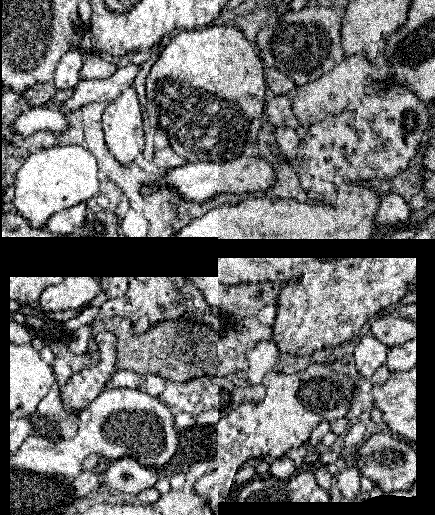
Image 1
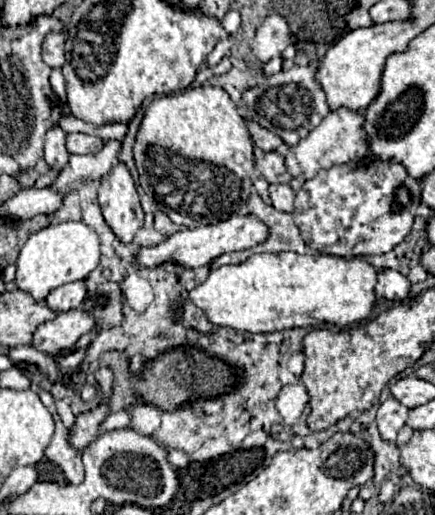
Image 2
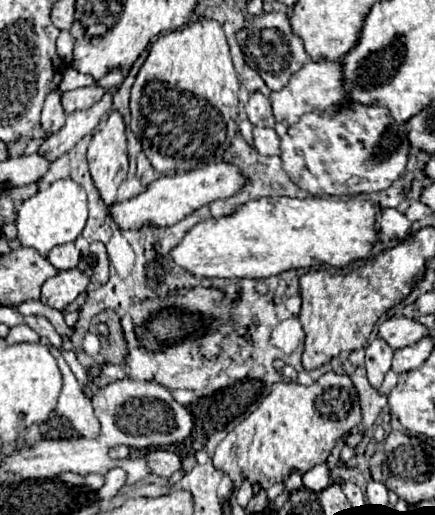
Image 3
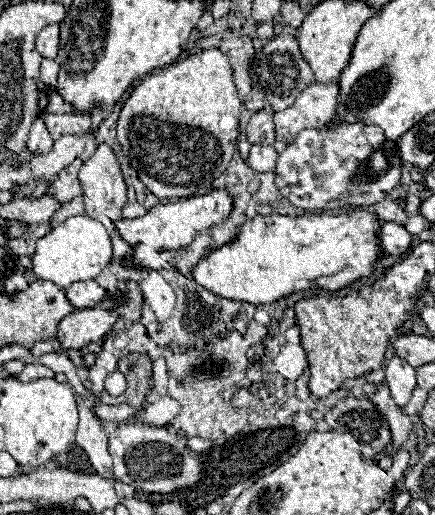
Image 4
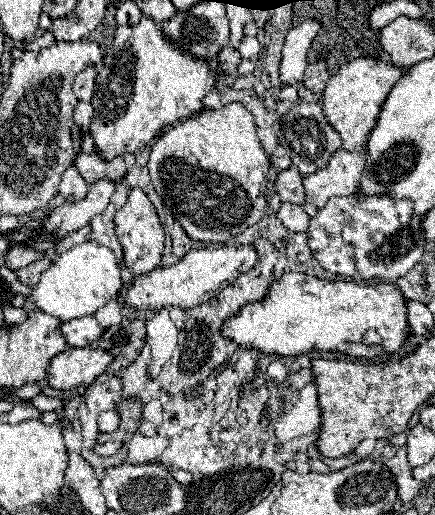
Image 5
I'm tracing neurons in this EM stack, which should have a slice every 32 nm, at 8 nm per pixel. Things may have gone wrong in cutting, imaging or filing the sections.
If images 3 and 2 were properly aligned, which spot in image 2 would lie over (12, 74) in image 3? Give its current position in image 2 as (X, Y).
(8, 108)

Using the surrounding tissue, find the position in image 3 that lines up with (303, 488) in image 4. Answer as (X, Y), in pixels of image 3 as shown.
(261, 438)

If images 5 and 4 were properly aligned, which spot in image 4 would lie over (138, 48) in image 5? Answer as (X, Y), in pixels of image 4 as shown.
(107, 2)

